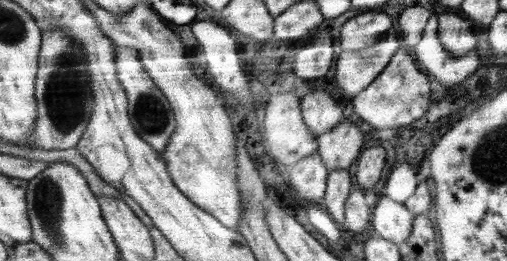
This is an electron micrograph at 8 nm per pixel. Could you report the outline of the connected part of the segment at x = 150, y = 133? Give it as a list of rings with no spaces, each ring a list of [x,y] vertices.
[[[117,47],[115,63],[117,78],[120,79],[121,86],[124,86],[125,95],[128,96],[131,126],[147,144],[162,152],[176,127],[173,109],[168,99],[157,88],[156,82],[153,82],[151,75],[145,70],[138,50],[129,47]]]

